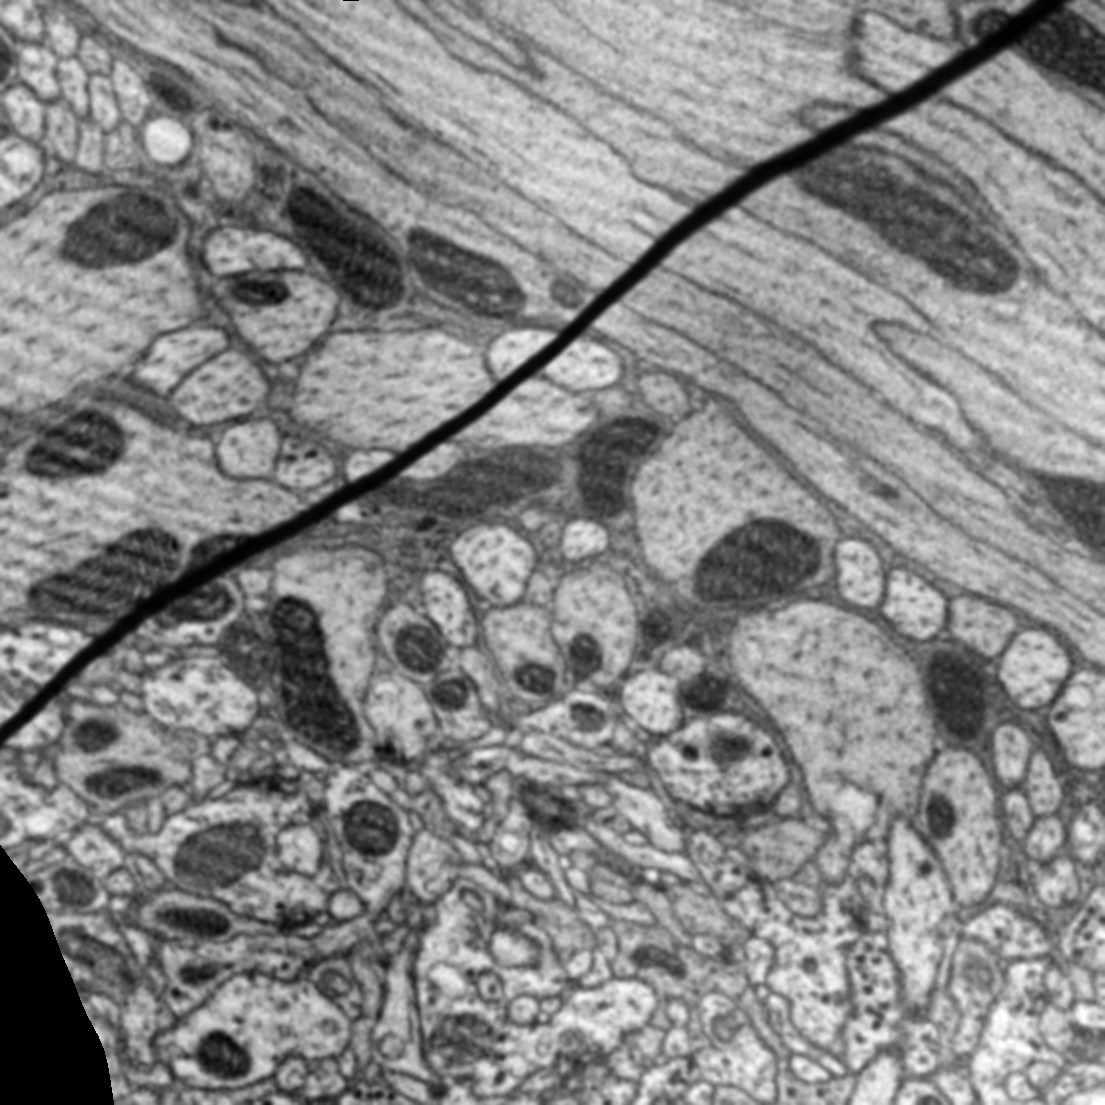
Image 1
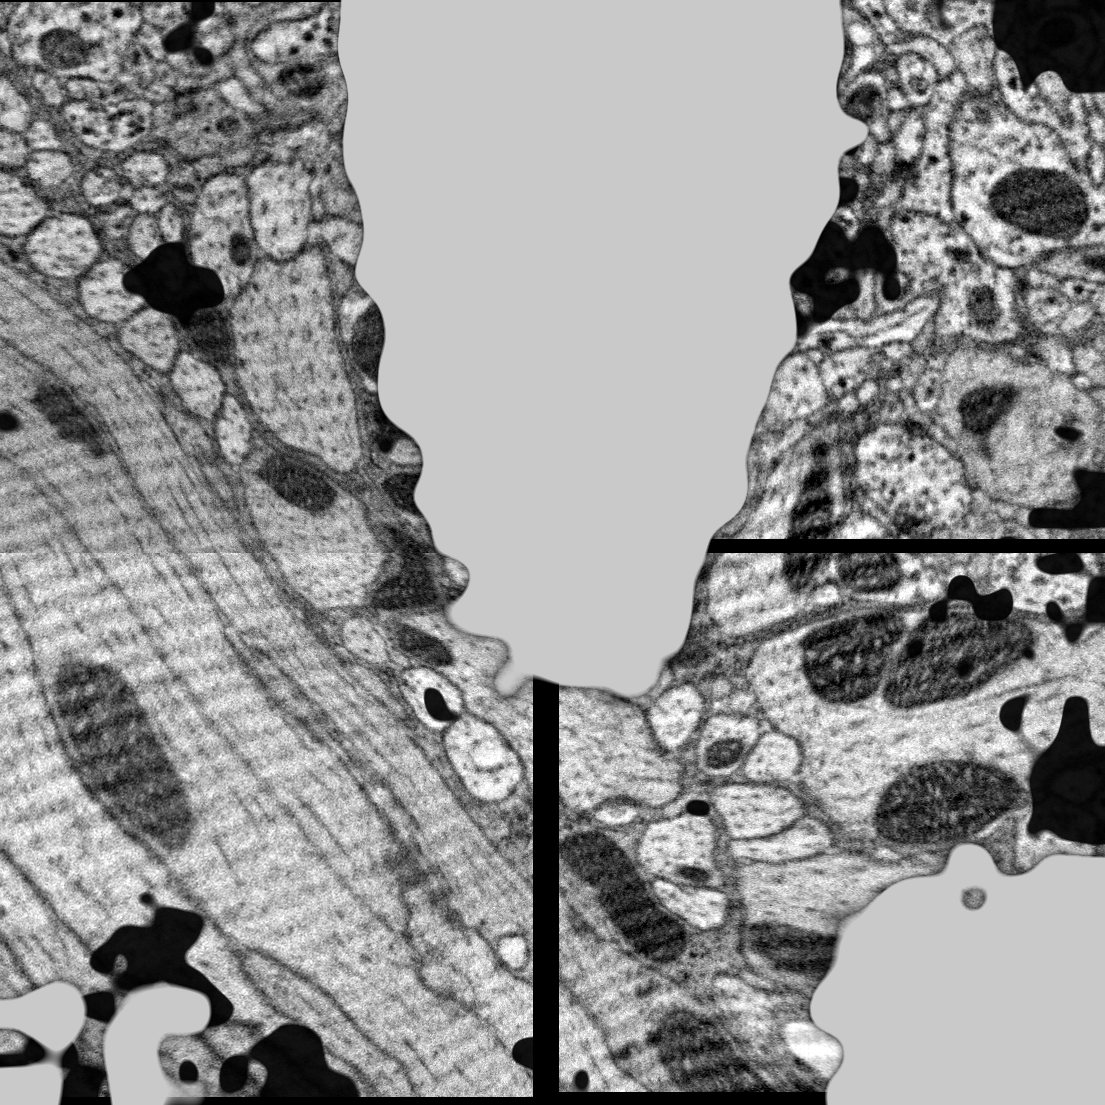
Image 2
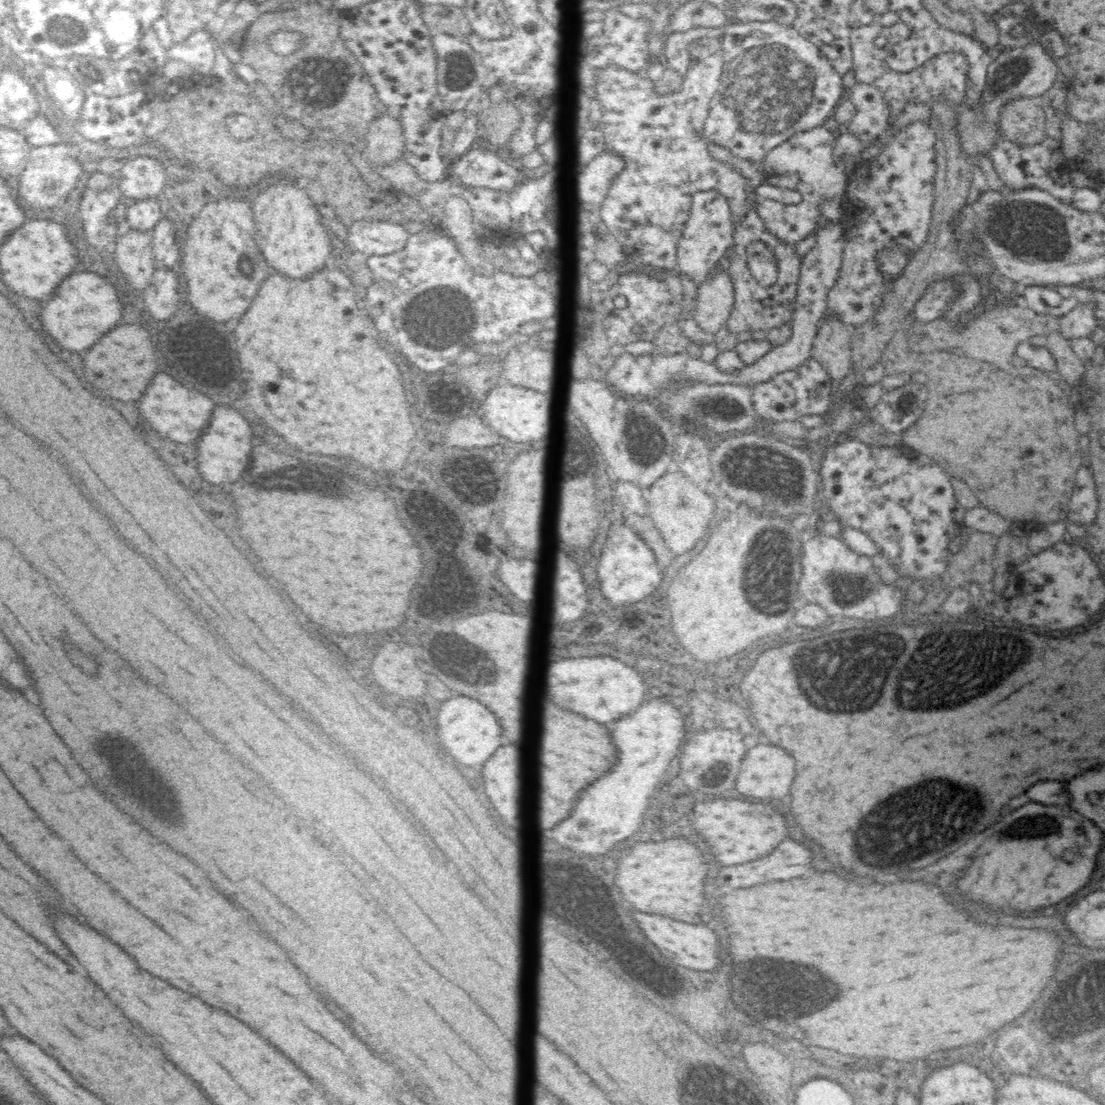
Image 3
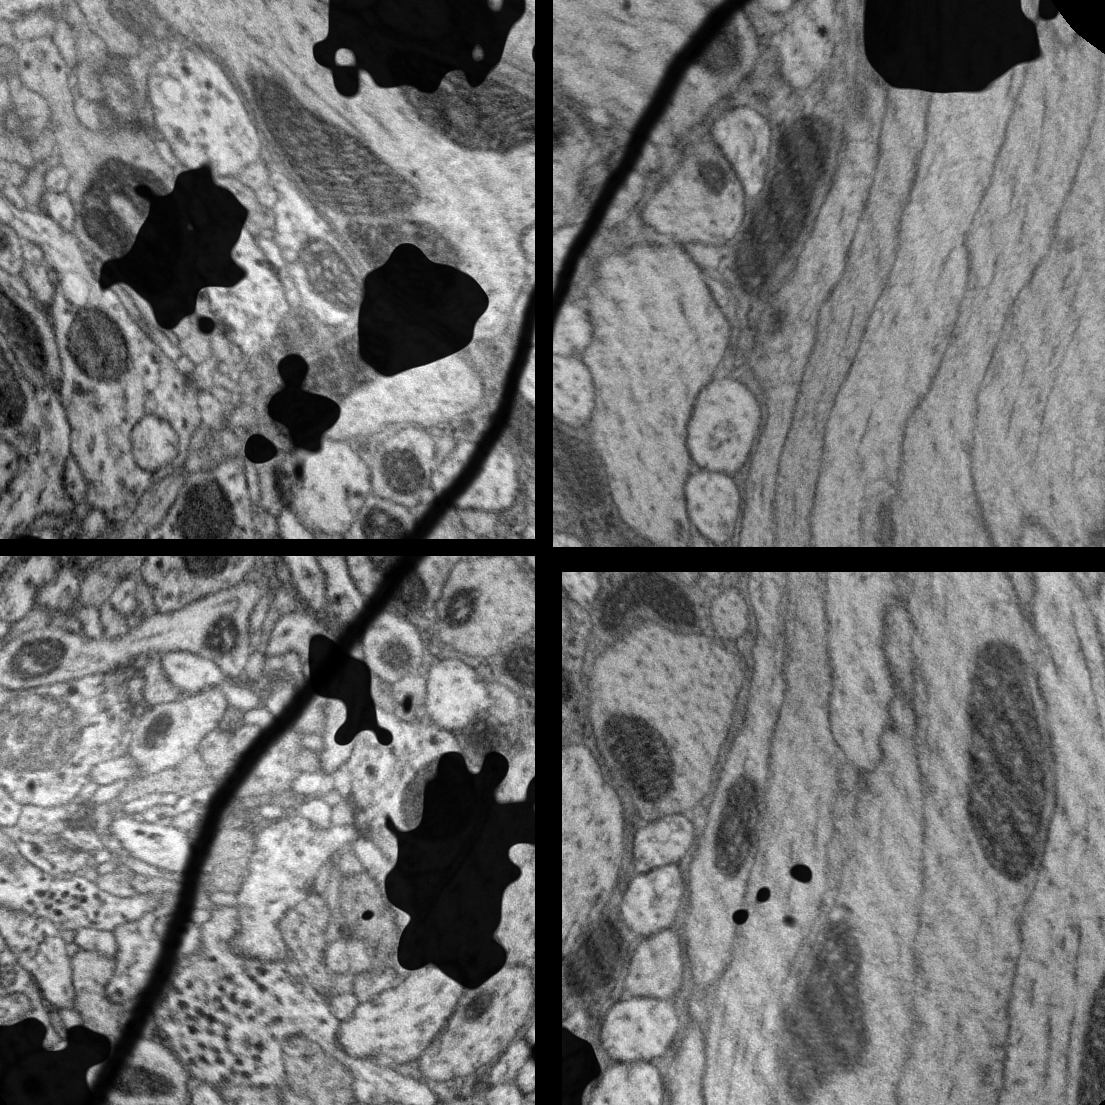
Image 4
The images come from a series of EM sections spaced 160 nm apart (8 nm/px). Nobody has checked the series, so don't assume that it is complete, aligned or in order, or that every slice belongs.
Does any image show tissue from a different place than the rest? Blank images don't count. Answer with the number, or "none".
none

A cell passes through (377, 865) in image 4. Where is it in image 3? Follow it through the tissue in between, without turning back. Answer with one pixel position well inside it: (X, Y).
(373, 238)

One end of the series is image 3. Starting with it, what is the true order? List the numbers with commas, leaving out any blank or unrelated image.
3, 2, 4, 1

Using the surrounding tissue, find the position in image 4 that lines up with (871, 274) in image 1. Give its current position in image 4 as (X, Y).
(937, 768)

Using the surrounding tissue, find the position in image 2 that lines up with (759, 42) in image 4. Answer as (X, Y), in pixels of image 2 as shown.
(786, 976)

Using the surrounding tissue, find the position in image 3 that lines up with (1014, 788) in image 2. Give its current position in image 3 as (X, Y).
(1007, 797)

